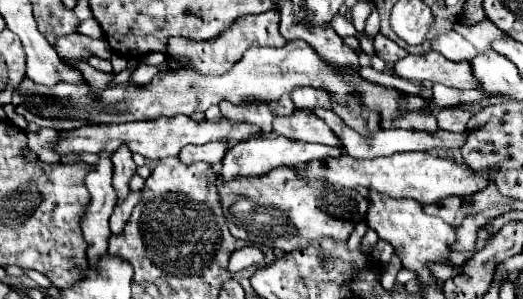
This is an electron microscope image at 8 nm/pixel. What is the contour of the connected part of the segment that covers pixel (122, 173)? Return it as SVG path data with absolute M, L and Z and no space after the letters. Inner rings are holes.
M121 146L111 156L111 162L113 162L113 186L115 186L115 194L117 194L117 204L119 204L131 192L129 190L129 180L133 178L137 166L135 166L135 162L131 158L131 152L125 146Z

